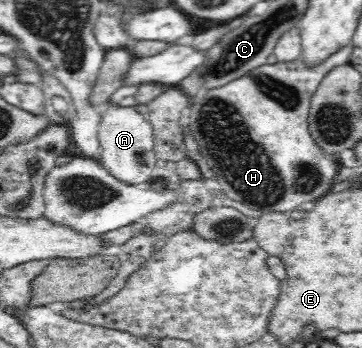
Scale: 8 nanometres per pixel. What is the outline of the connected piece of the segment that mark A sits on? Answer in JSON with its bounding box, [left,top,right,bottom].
[98,106,158,185]

